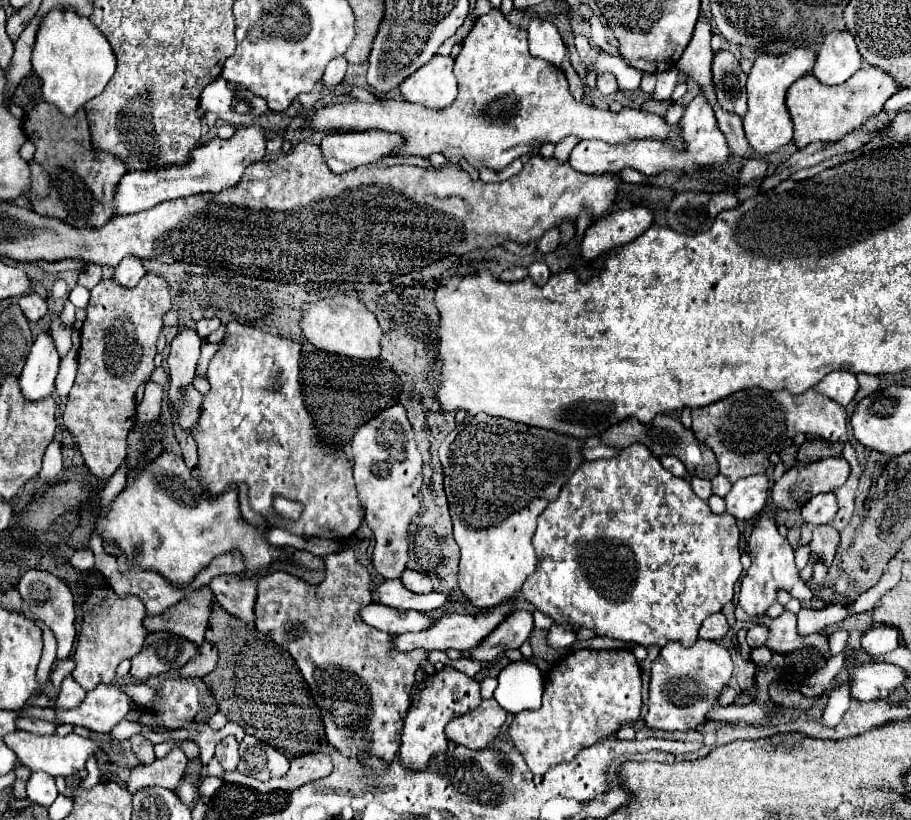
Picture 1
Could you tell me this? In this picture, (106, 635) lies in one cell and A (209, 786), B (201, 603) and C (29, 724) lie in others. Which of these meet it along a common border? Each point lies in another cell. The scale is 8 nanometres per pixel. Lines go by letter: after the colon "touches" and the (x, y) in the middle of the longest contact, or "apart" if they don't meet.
A: apart
B: touches (143, 625)
C: apart

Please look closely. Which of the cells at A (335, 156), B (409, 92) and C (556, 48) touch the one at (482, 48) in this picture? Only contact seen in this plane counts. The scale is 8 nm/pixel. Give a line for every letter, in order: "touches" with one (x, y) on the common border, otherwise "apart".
A: touches (373, 129)
B: touches (445, 107)
C: touches (537, 57)

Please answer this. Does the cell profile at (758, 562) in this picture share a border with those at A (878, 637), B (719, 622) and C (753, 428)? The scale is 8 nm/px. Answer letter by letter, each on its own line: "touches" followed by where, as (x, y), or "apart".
A: apart
B: apart
C: apart

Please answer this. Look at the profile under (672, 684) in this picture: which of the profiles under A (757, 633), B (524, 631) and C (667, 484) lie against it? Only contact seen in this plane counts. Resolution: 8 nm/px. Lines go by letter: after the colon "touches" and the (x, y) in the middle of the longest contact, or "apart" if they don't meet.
A: apart
B: apart
C: touches (680, 643)

